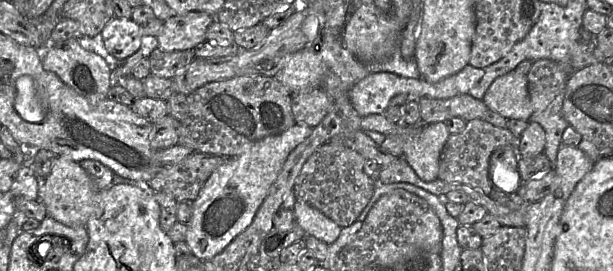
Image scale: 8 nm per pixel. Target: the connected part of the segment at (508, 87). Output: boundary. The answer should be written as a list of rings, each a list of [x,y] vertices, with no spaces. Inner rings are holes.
[[[511,71],[498,77],[488,88],[483,102],[506,119],[530,121],[534,113],[526,74]]]

